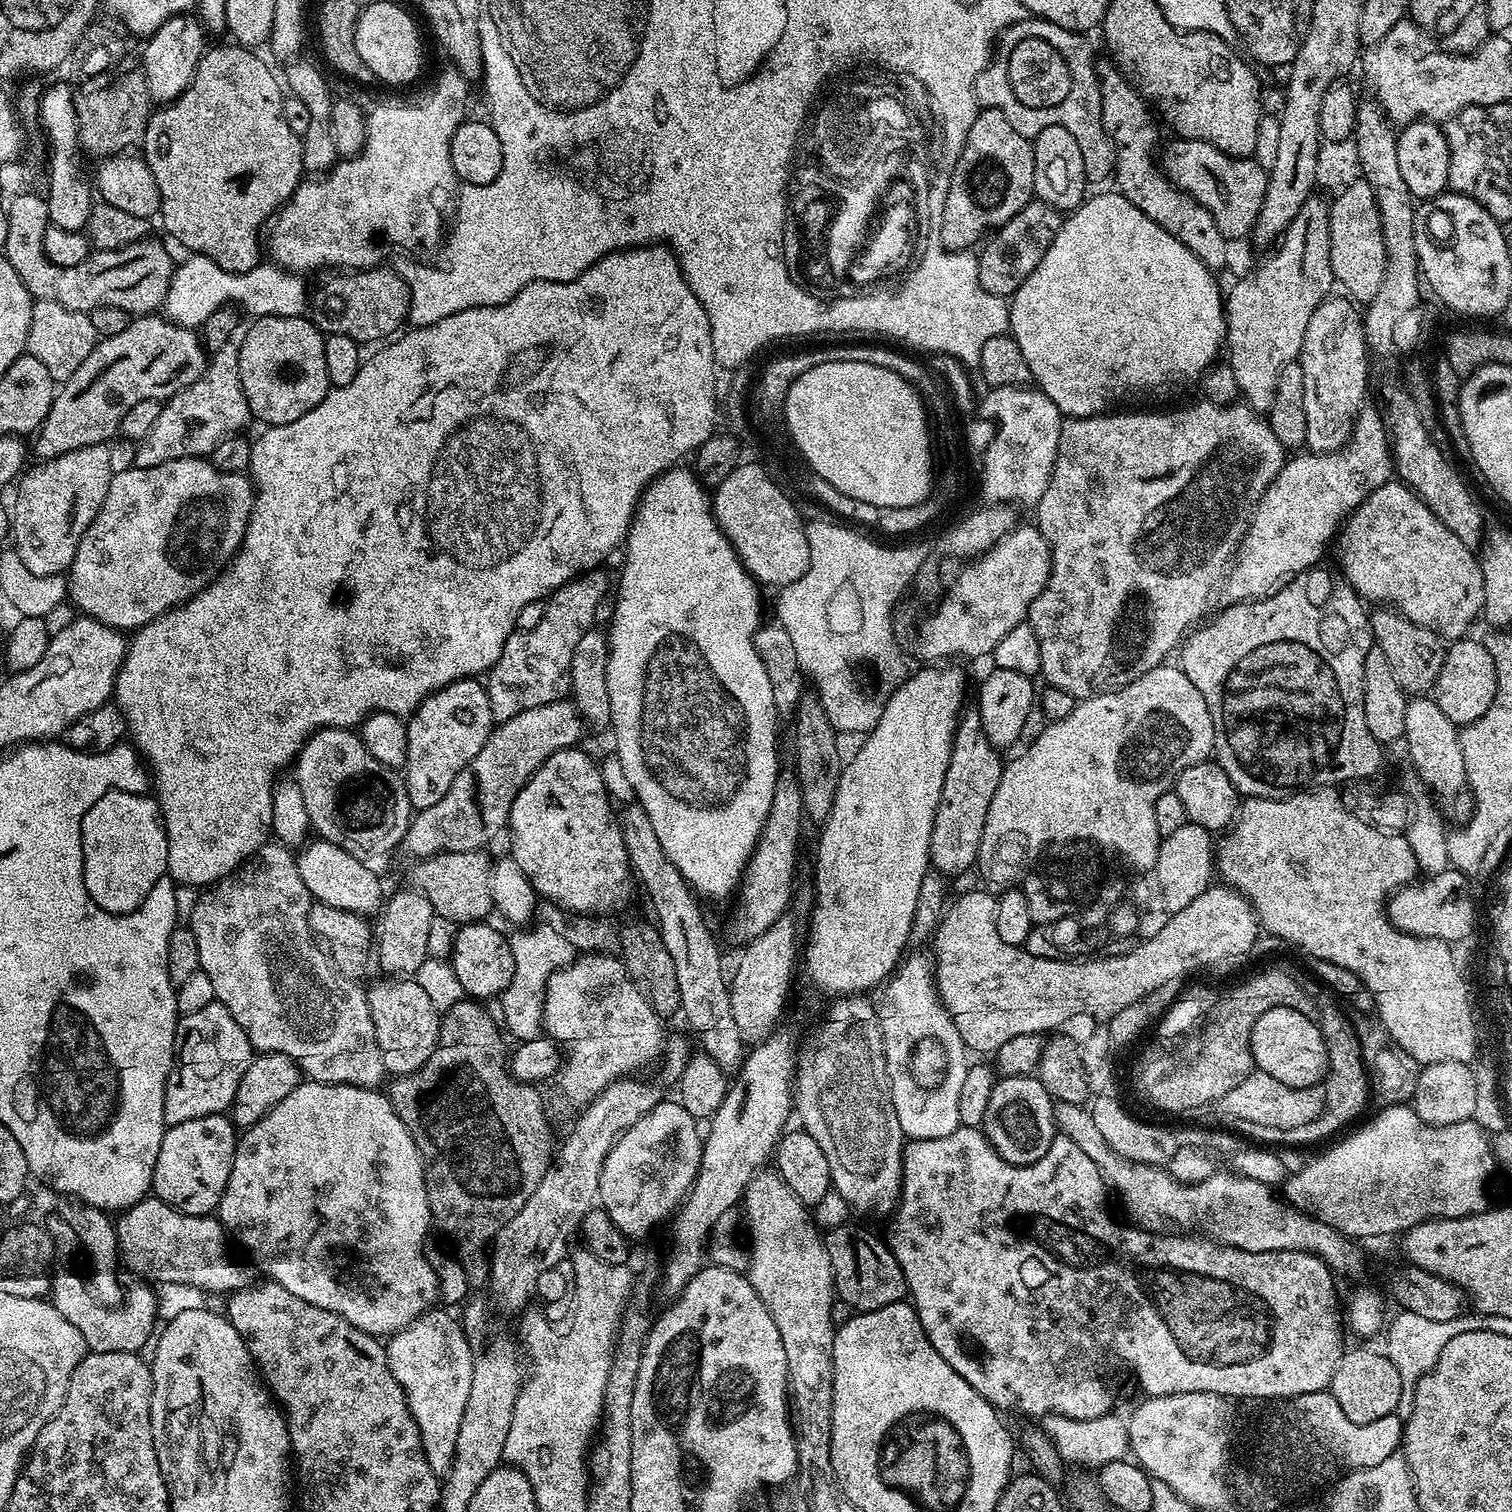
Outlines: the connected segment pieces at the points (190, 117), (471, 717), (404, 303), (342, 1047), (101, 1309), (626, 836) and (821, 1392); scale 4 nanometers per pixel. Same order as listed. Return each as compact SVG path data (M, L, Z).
M227 42L221 48L209 47L203 58L198 62L194 78L187 90L179 98L170 104L157 107L148 117L148 125L144 131L142 141L143 160L148 163L150 174L154 174L154 182L160 191L160 210L158 220L164 223L164 228L184 248L189 248L189 253L210 258L222 270L227 272L249 272L257 264L261 263L260 256L260 227L271 221L276 213L284 207L284 203L295 194L296 188L302 183L305 175L302 162L302 137L294 134L290 126L286 126L286 118L282 118L282 106L286 95L285 89L276 81L274 73L268 69L268 64L251 48L242 48L235 42Z
M476 678L450 682L450 686L430 694L417 706L407 725L408 757L402 775L413 809L419 810L442 802L446 790L454 786L454 778L486 746L494 727L488 689Z
M377 266L375 268L365 268L363 270L352 270L347 274L332 274L329 276L332 277L330 277L329 280L317 290L317 292L315 289L310 296L310 319L321 332L325 334L346 334L346 338L354 338L357 344L367 346L367 344L373 343L372 345L375 345L377 342L384 342L389 338L395 337L397 333L408 324L408 315L410 314L410 286L395 272L393 268L389 266Z
M279 842L263 844L236 871L200 893L198 906L194 906L194 914L190 921L190 926L194 930L194 938L198 938L200 971L209 976L210 982L214 982L214 994L218 1003L226 1006L226 1010L230 1010L230 1014L234 1014L234 1022L238 1022L238 1026L242 1026L242 1030L246 1030L252 1047L257 1053L277 1052L278 1054L286 1054L300 1067L301 1073L312 1082L321 1079L320 1064L324 1064L323 1083L353 1084L359 1088L379 1089L380 1083L386 1079L386 1073L384 1071L384 1059L378 1046L378 1038L374 1034L374 1022L370 1014L367 991L363 987L360 989L361 985L357 981L346 978L346 974L342 974L336 969L331 956L328 955L322 947L321 941L317 940L315 934L310 930L308 915L313 903L312 895L306 890L306 882L302 882L302 874L298 874L296 869L296 856L293 849L285 848Z
M57 1267L50 1276L50 1303L78 1334L82 1334L82 1342L88 1352L114 1354L115 1352L134 1352L139 1354L142 1346L146 1346L146 1338L157 1331L156 1296L149 1285L140 1282L137 1288L128 1288L124 1299L115 1306L100 1304L92 1295L89 1285L72 1268Z
M635 802L629 803L625 808L628 809L624 813L621 811L618 819L626 854L639 887L640 884L644 887L644 892L656 911L654 924L659 928L671 961L674 962L681 994L680 1012L688 1019L689 1026L700 1035L703 1055L710 1057L722 1069L737 1069L743 1063L746 1045L740 1039L738 1026L734 1023L734 1010L730 1010L729 981L726 972L724 976L720 948L704 921L704 912L699 904L701 901L682 878L674 862L666 858L666 850L662 850L662 842L658 842L658 834L654 834L654 826L650 823L650 818L646 818L646 810L642 810L642 806Z
M757 1171L742 1197L742 1216L746 1221L746 1228L748 1224L749 1234L752 1235L746 1275L762 1298L766 1310L770 1310L770 1318L774 1318L778 1334L782 1334L782 1346L786 1350L788 1367L790 1408L794 1413L794 1435L799 1459L827 1461L832 1442L832 1267L818 1225L810 1215L809 1205L802 1203L793 1194L779 1172L764 1171Z

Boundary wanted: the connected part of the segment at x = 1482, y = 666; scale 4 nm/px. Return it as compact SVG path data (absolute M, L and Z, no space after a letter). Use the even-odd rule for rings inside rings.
M1457 638L1447 645L1442 670L1436 679L1434 699L1438 710L1458 726L1473 724L1494 702L1498 690L1498 674L1494 670L1494 658L1479 639Z

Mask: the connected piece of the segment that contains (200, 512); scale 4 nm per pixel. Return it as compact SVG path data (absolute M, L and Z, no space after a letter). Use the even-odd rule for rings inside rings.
M199 456L178 458L149 468L133 466L113 476L110 490L106 490L106 502L102 502L94 522L82 534L66 573L67 599L73 600L83 615L114 629L135 630L146 626L198 595L232 563L244 540L255 502L253 481L245 473L219 472Z

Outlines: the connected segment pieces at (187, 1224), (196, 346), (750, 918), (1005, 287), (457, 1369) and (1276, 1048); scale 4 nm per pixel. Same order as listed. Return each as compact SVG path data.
M145 1198L134 1206L123 1209L115 1217L118 1246L120 1247L119 1259L128 1263L128 1268L134 1275L140 1276L145 1281L157 1280L160 1284L185 1284L188 1288L197 1288L200 1292L224 1292L231 1294L237 1288L247 1288L250 1277L244 1273L240 1264L235 1264L228 1257L228 1248L224 1245L226 1229L215 1215L191 1216L182 1214L177 1208L171 1208L166 1202L155 1198Z
M149 314L146 316L138 316L132 319L130 322L130 326L126 326L126 330L121 330L118 334L114 334L113 336L105 336L103 339L97 343L95 350L92 351L90 354L90 358L86 358L86 362L82 362L82 366L78 366L78 370L74 370L74 374L72 375L71 378L69 378L66 381L63 381L59 385L56 397L54 398L54 402L50 406L50 414L46 414L46 418L44 419L43 424L40 425L38 431L35 433L34 439L36 439L36 448L34 444L34 456L37 456L37 461L40 462L47 462L50 460L57 460L59 456L62 454L66 454L70 450L78 450L82 446L94 446L95 444L108 444L109 441L113 439L119 433L120 431L120 423L122 422L122 417L126 414L126 410L130 410L130 406L134 406L137 404L137 402L146 402L147 400L159 400L161 402L166 401L170 399L175 392L181 392L182 389L184 389L186 386L190 386L192 383L194 383L196 380L198 380L201 376L201 374L204 372L204 369L206 367L206 349L204 344L202 343L201 337L197 335L193 329L190 328L183 328L182 326L178 326L176 323L174 323L173 320L165 318L163 315L160 314Z
M781 767L774 786L774 802L770 802L770 814L766 814L766 822L762 826L758 842L752 847L752 856L738 881L738 895L735 897L736 917L728 928L728 936L737 946L743 946L758 934L762 934L762 930L770 927L783 912L789 911L792 878L796 874L796 846L800 838L800 820L804 819L802 786L799 785L791 767Z
M1035 198L1029 200L1026 206L1022 206L1022 210L1018 210L1018 214L1014 214L1014 218L1010 218L1010 222L991 233L992 241L978 252L976 265L982 290L1005 298L1015 296L1022 282L1030 278L1034 266L1038 266L1044 256L1044 249L1050 246L1050 242L1054 242L1061 223L1061 209L1051 208Z
M425 1311L401 1332L393 1332L386 1351L390 1370L406 1394L408 1409L420 1431L430 1470L443 1478L456 1457L458 1426L462 1426L462 1410L470 1398L474 1349L464 1337L463 1323L448 1312L436 1311Z
M1287 1005L1266 1010L1255 1022L1250 1034L1253 1062L1261 1072L1286 1082L1294 1088L1315 1088L1328 1075L1328 1043L1320 1033L1319 1023L1311 1015L1300 1013Z

